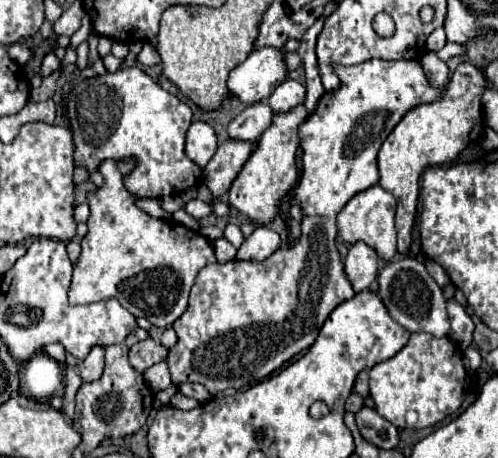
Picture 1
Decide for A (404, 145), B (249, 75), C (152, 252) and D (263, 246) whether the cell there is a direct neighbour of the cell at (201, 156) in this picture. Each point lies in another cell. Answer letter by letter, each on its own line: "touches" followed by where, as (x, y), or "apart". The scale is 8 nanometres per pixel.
A: apart
B: apart
C: apart
D: apart

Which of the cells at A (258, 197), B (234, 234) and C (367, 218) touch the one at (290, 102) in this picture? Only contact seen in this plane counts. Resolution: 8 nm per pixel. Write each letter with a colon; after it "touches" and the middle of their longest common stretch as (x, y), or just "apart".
A: touches (291, 110)
B: apart
C: apart

